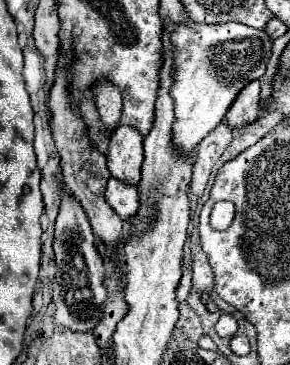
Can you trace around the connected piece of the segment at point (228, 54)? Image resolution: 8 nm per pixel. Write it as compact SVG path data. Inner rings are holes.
M191 19L173 25L171 31L173 45L173 85L171 97L175 101L175 121L173 121L173 149L183 155L195 153L195 147L221 123L231 103L237 99L237 93L249 83L259 79L271 57L271 39L263 29L253 29L241 23L217 23L217 25L201 25Z

